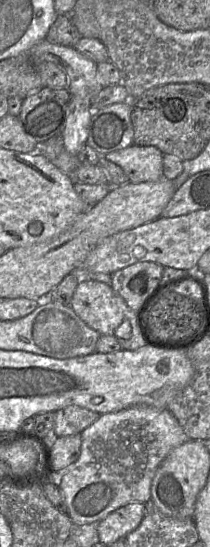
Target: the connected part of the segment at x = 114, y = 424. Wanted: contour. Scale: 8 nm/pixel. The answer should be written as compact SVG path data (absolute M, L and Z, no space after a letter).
M147 405L101 414L93 424L80 433L80 436L79 458L57 479L67 506L67 515L75 526L99 522L109 513L128 503L145 504L151 500L151 484L157 468L174 448L190 440L177 419L167 409Z

